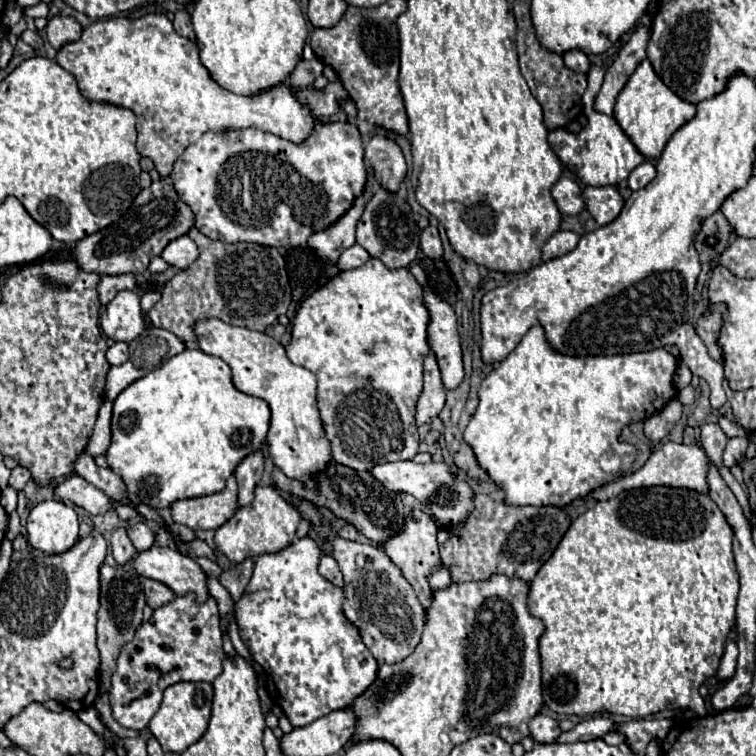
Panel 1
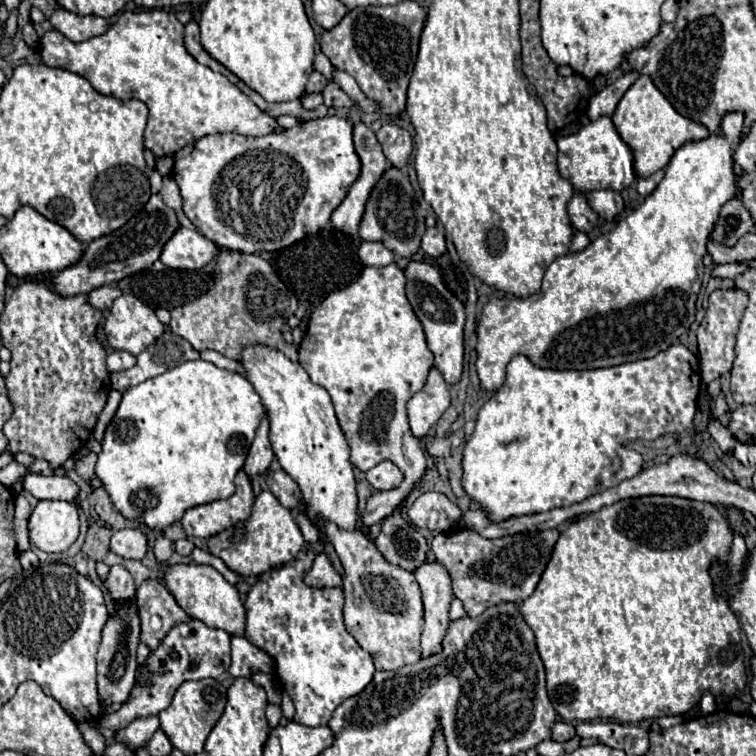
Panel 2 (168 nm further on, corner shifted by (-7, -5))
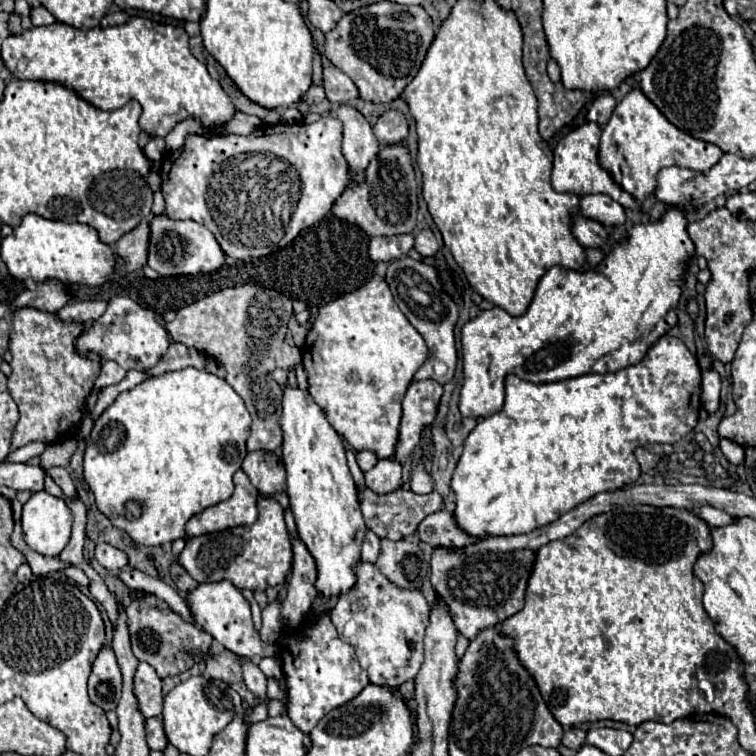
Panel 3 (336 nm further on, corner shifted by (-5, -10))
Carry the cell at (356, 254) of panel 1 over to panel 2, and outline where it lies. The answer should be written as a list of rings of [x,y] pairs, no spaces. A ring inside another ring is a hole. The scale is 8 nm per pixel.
[[[366,241],[360,245],[358,249],[358,257],[364,265],[372,265],[372,267],[384,267],[396,261],[396,255],[386,249],[384,245],[380,245],[378,241]]]

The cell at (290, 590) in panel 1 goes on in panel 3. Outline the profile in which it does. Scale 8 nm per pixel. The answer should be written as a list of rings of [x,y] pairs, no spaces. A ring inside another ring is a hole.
[[[330,612],[298,628],[286,626],[280,640],[280,660],[288,688],[288,718],[306,734],[310,734],[330,710],[350,702],[350,698],[356,698],[370,684],[368,674],[358,664],[354,648],[338,636]]]

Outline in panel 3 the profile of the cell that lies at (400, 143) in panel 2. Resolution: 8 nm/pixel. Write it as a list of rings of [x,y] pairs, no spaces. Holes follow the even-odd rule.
[[[390,110],[378,118],[378,124],[374,126],[374,134],[380,142],[380,146],[394,146],[402,144],[408,138],[408,124],[398,110]]]

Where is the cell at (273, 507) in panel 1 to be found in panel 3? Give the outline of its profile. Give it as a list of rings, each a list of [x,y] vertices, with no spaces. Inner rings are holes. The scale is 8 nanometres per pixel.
[[[274,498],[258,500],[258,520],[244,532],[222,530],[186,542],[178,562],[196,582],[230,580],[236,588],[266,590],[284,582],[292,568],[292,542],[284,522],[284,508]]]

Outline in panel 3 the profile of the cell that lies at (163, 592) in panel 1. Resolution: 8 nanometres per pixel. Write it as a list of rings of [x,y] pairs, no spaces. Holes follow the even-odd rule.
[[[144,594],[142,598],[132,600],[126,608],[126,614],[130,618],[130,638],[134,656],[142,662],[148,662],[160,678],[178,676],[190,668],[190,662],[174,662],[174,654],[178,654],[182,646],[206,646],[206,632],[200,630],[196,624],[186,622],[154,594]]]

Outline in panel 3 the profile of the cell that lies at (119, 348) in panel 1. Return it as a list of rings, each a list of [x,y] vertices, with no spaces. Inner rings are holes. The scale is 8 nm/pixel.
[[[102,362],[102,372],[98,376],[98,382],[96,382],[96,388],[106,388],[110,384],[118,384],[124,376],[126,376],[128,370],[124,370],[120,364],[116,362]]]

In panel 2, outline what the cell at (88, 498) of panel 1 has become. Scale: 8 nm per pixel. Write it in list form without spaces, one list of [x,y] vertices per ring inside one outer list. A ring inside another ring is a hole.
[[[26,473],[22,479],[22,487],[36,499],[74,501],[76,493],[78,493],[78,485],[64,475],[46,477],[46,475],[38,475],[38,473]]]

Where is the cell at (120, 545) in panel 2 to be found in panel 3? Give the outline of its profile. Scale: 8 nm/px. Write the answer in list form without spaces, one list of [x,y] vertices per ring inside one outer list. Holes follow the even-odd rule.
[[[98,544],[96,546],[96,560],[108,570],[120,570],[128,564],[128,554],[124,550],[110,546],[110,544]]]

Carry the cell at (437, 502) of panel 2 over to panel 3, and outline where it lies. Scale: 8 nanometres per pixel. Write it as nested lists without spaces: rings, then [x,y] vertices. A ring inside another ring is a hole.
[[[366,488],[364,492],[360,492],[360,508],[362,508],[362,516],[364,516],[366,526],[378,538],[394,538],[394,540],[400,540],[400,538],[412,534],[418,528],[418,524],[428,514],[434,514],[434,512],[442,510],[444,508],[444,500],[438,494],[438,490],[432,490],[430,494],[418,496],[418,494],[410,492],[410,490],[400,488],[396,492],[390,492],[386,496],[380,496],[380,494],[374,494],[370,488]]]

